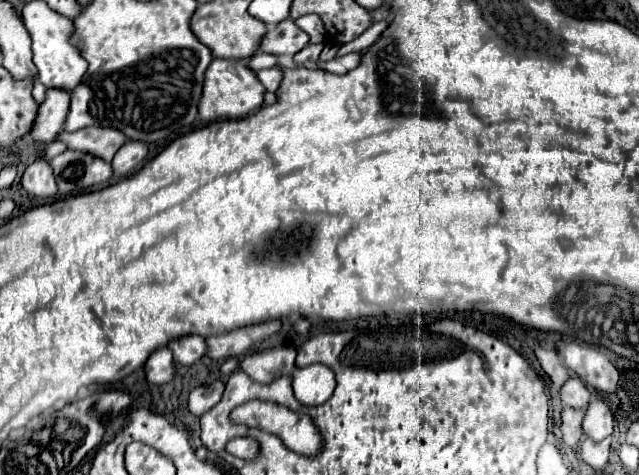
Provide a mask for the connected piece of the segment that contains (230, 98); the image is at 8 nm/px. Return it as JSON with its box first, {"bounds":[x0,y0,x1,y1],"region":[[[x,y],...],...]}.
{"bounds":[198,58,264,122],"region":[[[216,58],[208,66],[204,74],[204,88],[198,102],[198,116],[204,122],[216,122],[216,120],[228,120],[228,118],[242,118],[252,112],[256,112],[264,104],[264,86],[258,82],[254,72],[246,68],[242,60],[222,60]]]}

